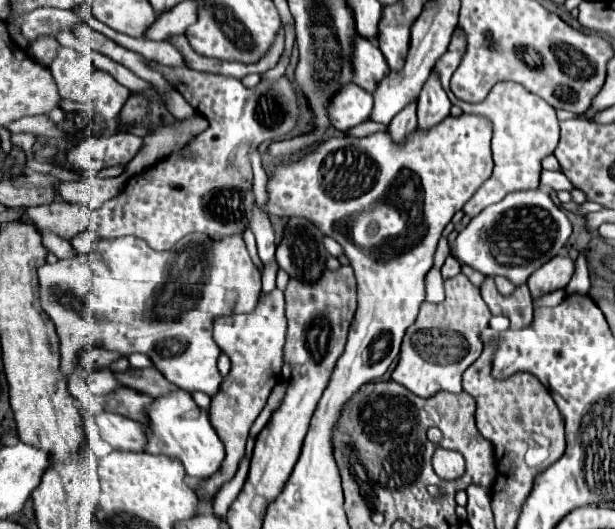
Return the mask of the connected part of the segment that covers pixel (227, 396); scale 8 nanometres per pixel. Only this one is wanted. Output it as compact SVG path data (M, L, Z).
M274 289L272 293L262 293L256 309L248 315L220 317L214 323L214 341L230 357L230 373L224 377L218 393L212 397L210 423L216 429L220 441L226 449L226 459L222 469L198 485L198 495L212 499L222 483L230 481L238 469L244 455L246 439L252 423L264 409L272 389L282 379L284 365L284 343L286 343L286 317L284 317L284 293Z

